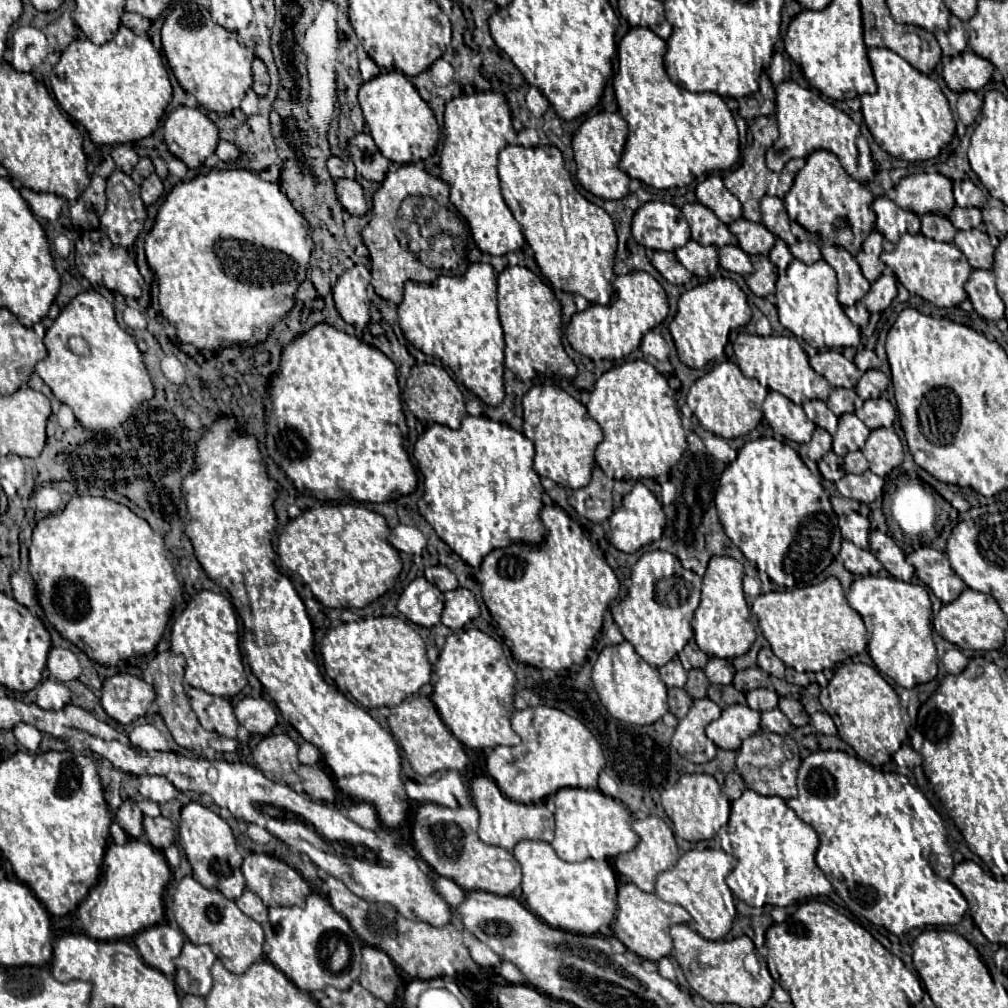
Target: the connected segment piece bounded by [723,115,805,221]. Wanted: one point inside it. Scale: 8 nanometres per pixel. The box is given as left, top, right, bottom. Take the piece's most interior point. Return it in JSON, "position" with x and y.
{"position":[751,179]}

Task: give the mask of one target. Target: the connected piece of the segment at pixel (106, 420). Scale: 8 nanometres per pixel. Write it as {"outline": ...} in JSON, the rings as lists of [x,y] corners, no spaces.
{"outline":[[[97,291],[79,293],[59,313],[55,323],[47,329],[43,341],[45,341],[49,355],[35,365],[35,371],[51,387],[53,395],[61,403],[65,403],[73,409],[79,423],[87,429],[99,431],[99,429],[119,427],[119,423],[125,423],[131,417],[131,411],[135,411],[135,407],[139,407],[139,403],[151,399],[151,395],[155,393],[153,383],[151,383],[147,369],[145,369],[145,363],[143,363],[143,355],[135,345],[135,339],[119,327],[119,323],[115,319],[113,305]]]}

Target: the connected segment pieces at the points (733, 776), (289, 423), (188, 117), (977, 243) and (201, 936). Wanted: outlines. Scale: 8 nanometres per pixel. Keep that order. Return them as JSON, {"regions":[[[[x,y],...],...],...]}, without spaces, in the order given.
{"regions":[[[[735,771],[729,773],[729,775],[725,777],[725,787],[723,787],[723,793],[727,795],[727,799],[729,799],[729,801],[735,801],[735,799],[741,797],[743,791],[745,791],[743,779],[741,779]]],[[[319,323],[311,331],[303,333],[301,337],[293,339],[285,349],[281,357],[281,369],[279,375],[271,381],[269,397],[265,401],[265,415],[267,415],[267,451],[273,457],[273,461],[287,473],[287,477],[293,481],[295,489],[303,495],[311,495],[317,501],[341,501],[341,499],[353,499],[353,501],[369,501],[369,503],[383,503],[397,499],[401,495],[409,495],[417,489],[417,473],[415,467],[405,451],[405,439],[407,439],[407,425],[405,425],[405,413],[401,405],[401,391],[397,385],[397,367],[391,359],[385,357],[377,347],[371,347],[363,341],[359,341],[353,335],[347,335],[343,331],[337,331],[331,325]]],[[[199,107],[173,109],[163,123],[163,135],[167,149],[189,169],[199,169],[219,143],[215,123]]],[[[957,231],[953,243],[967,255],[971,267],[993,269],[993,245],[989,243],[989,235],[985,231]]],[[[183,877],[177,893],[173,897],[173,913],[175,919],[179,923],[179,927],[183,929],[183,933],[187,935],[187,939],[191,943],[207,943],[211,945],[211,949],[215,951],[215,955],[223,961],[223,965],[231,971],[231,973],[243,973],[249,965],[257,963],[263,957],[263,929],[257,921],[253,921],[251,917],[247,917],[245,913],[241,913],[241,909],[235,905],[233,899],[227,899],[221,891],[211,891],[207,887],[203,887],[195,877]]]]}

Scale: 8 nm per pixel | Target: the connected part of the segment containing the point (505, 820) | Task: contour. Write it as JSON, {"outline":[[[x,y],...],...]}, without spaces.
{"outline":[[[477,777],[471,783],[471,797],[473,803],[481,815],[479,821],[479,839],[487,845],[497,845],[503,847],[507,851],[513,851],[513,847],[523,841],[523,839],[531,839],[531,841],[553,841],[553,831],[555,831],[555,819],[553,813],[545,807],[545,805],[525,805],[525,803],[515,803],[509,797],[505,797],[497,783],[491,777]]]}

